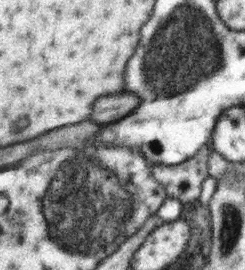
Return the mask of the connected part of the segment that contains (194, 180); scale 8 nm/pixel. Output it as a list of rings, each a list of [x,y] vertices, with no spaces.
[[[205,145],[200,152],[177,165],[150,164],[154,178],[166,192],[166,198],[176,198],[182,205],[192,204],[198,198],[200,184],[208,176],[206,162],[210,149],[210,146]]]

